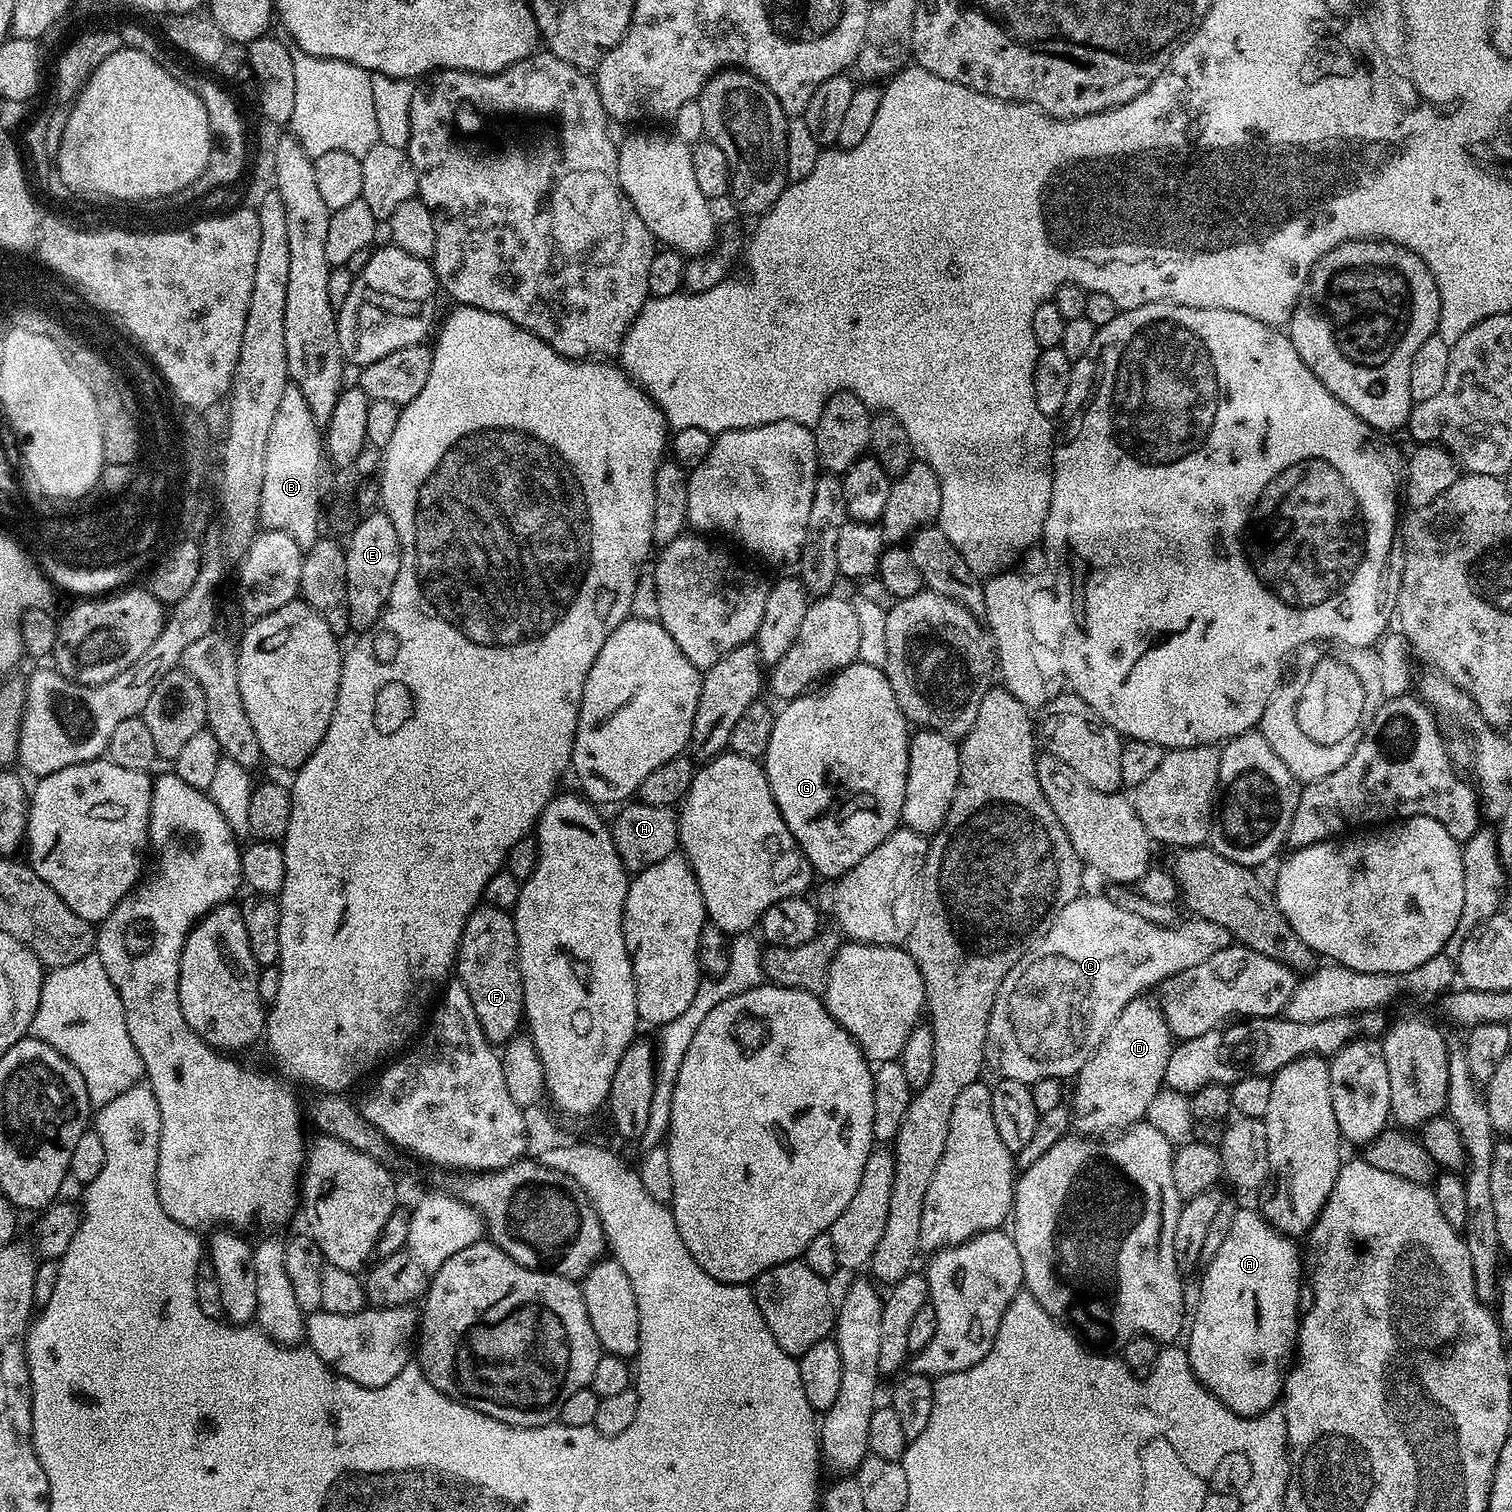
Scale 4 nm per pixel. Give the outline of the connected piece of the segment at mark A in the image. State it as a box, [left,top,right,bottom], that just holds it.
[1186,1207,1302,1416]

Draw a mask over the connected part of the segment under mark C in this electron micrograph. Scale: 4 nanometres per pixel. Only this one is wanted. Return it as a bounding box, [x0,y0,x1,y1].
[984,894,1233,1086]

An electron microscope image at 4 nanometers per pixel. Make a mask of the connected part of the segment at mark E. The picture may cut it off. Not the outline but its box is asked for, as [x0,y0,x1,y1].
[344,510,400,630]

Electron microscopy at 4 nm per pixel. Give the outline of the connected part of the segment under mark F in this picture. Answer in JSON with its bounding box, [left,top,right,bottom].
[454,906,524,1046]

